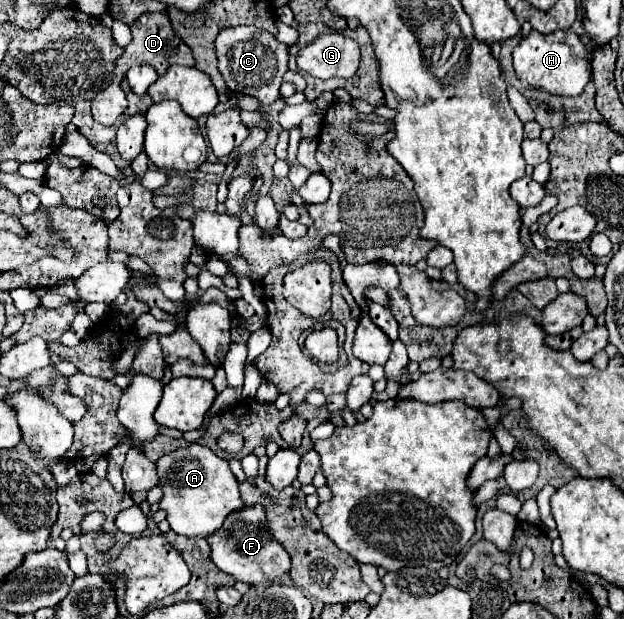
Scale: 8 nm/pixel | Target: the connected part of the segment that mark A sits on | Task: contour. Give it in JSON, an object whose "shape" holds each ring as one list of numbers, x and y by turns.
{"shape":[[193,443,185,449,177,449,163,455,157,461,159,487,163,489,161,509,167,511,171,531,185,537,207,537,215,533,227,515,245,509,239,497,239,483,231,473,225,459,217,457,207,445]]}

